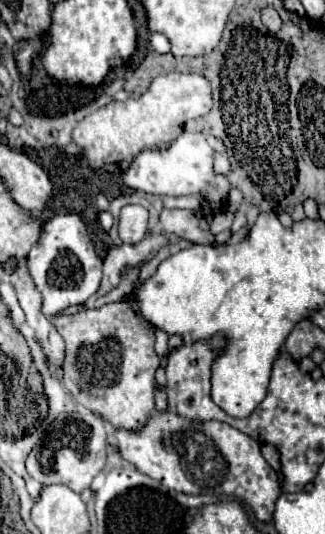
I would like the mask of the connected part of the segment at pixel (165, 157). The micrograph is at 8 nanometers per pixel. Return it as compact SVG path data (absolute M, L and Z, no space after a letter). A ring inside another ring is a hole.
M183 132L167 150L143 150L129 170L123 174L123 182L133 188L147 194L161 194L161 196L185 196L185 194L205 194L211 192L213 200L213 212L221 212L227 200L227 194L231 190L231 184L227 176L217 176L213 172L213 160L211 160L211 146L203 138L201 132Z

